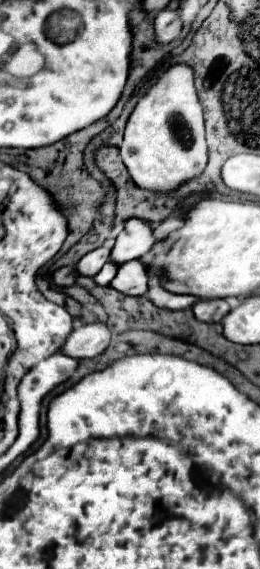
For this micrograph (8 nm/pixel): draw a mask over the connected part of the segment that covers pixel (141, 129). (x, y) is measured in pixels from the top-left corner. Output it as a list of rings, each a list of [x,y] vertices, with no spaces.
[[[174,64],[132,110],[120,146],[122,162],[140,188],[170,192],[206,168],[206,150],[202,106],[194,90],[194,70],[188,64]]]

